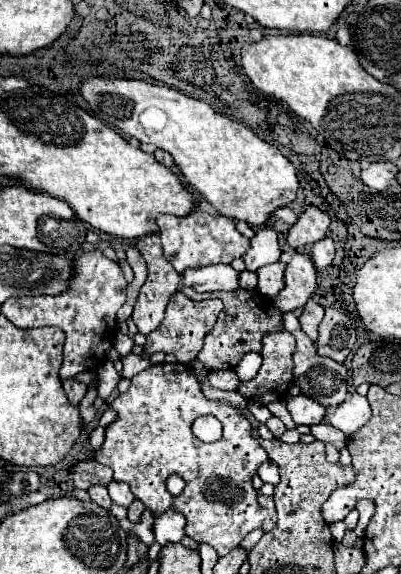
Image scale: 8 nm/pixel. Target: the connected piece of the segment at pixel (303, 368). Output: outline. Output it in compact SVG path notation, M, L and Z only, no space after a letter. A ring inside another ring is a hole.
M287 312L283 316L283 324L285 324L285 330L289 330L297 340L297 348L293 352L293 364L295 364L293 374L295 374L295 382L301 388L301 392L305 396L317 400L319 404L339 404L339 402L343 402L347 398L347 368L343 364L337 364L331 358L323 358L323 356L317 354L315 344L303 334L295 314Z

